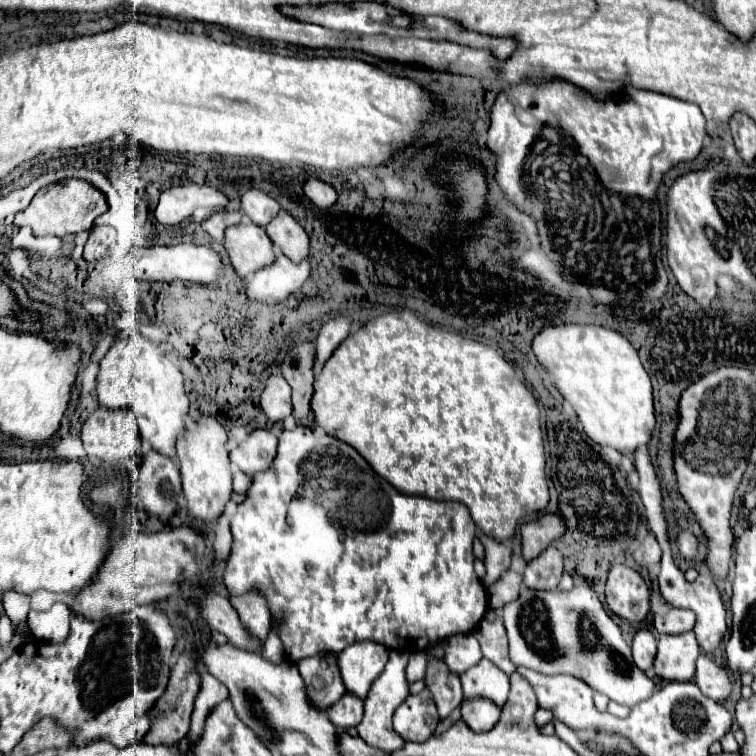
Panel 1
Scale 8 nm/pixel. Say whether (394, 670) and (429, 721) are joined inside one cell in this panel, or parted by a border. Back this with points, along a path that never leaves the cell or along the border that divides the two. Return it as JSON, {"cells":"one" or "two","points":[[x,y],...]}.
{"cells":"two","points":[[405,741],[394,730],[392,718],[397,707],[410,695]]}

